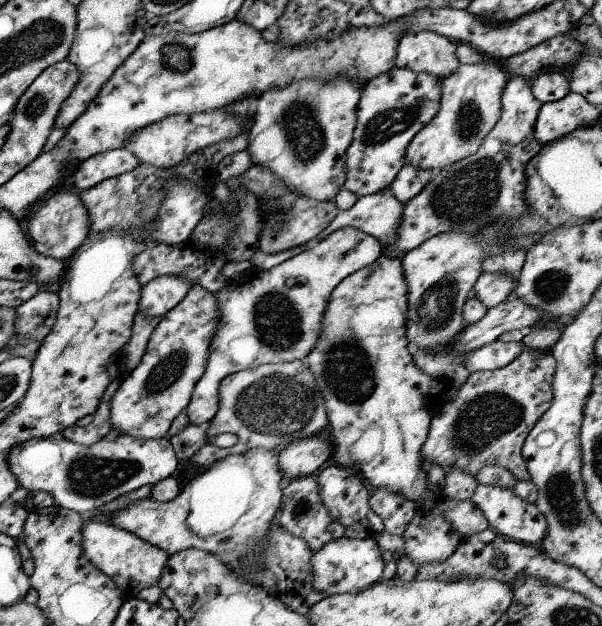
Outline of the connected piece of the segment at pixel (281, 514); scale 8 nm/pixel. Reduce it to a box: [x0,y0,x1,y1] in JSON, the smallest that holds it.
[274,475,343,553]

